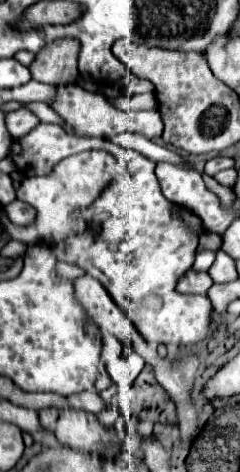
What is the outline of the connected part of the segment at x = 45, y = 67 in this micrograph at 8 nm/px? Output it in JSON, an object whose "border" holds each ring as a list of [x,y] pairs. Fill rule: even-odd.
{"border":[[[57,39],[43,47],[33,63],[29,65],[31,77],[41,83],[49,85],[63,85],[73,83],[79,75],[77,69],[77,55],[79,55],[79,41],[77,39]]]}

